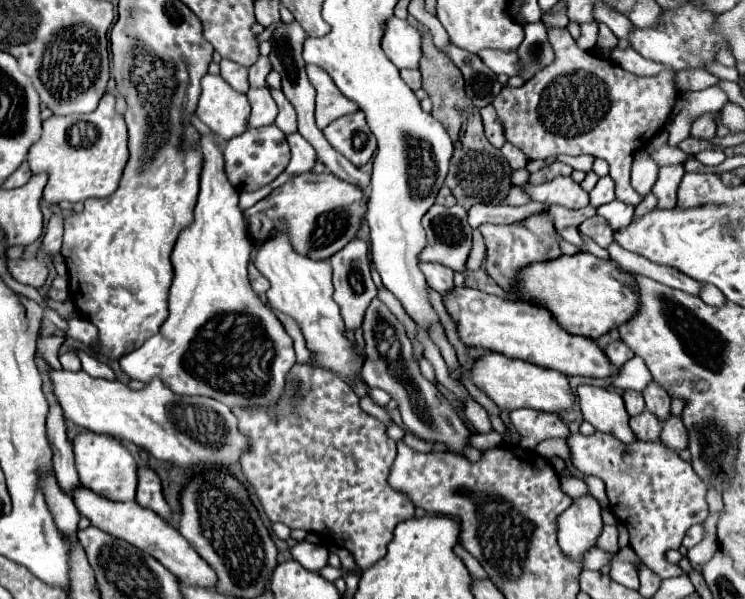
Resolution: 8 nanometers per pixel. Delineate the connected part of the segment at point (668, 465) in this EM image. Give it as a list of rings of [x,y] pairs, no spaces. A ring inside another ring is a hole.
[[[594,432],[592,436],[584,434],[570,434],[566,438],[566,444],[570,448],[570,460],[578,474],[592,474],[598,476],[606,484],[606,496],[610,500],[610,510],[616,514],[616,518],[628,528],[630,532],[630,548],[636,552],[636,556],[654,570],[660,578],[672,578],[682,576],[682,568],[678,564],[670,564],[666,560],[666,550],[680,548],[682,538],[686,530],[692,524],[700,524],[708,516],[708,504],[706,504],[706,490],[708,486],[700,480],[700,476],[694,472],[690,462],[684,462],[676,452],[668,450],[662,442],[632,442],[622,444],[612,434]]]

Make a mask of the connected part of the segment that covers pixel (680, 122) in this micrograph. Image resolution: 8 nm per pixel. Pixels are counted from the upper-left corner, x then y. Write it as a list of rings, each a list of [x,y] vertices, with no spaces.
[[[710,86],[700,92],[684,92],[674,106],[674,114],[666,126],[670,138],[670,146],[678,146],[684,138],[688,138],[688,128],[694,118],[704,112],[718,112],[728,102],[726,92],[720,86]]]

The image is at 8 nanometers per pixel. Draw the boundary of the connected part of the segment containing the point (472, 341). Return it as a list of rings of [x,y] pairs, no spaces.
[[[458,288],[456,294],[452,294],[452,298],[444,298],[444,304],[448,308],[448,314],[454,318],[456,326],[458,326],[460,340],[466,346],[480,346],[480,348],[488,348],[492,352],[502,352],[508,358],[520,358],[520,360],[532,362],[532,364],[542,366],[542,368],[558,370],[566,376],[614,378],[614,376],[620,374],[620,368],[616,368],[608,360],[606,352],[598,348],[596,340],[576,336],[576,334],[568,334],[566,330],[560,328],[560,324],[556,322],[556,318],[552,316],[552,312],[548,308],[534,306],[534,304],[524,302],[524,300],[508,300],[508,298],[500,298],[500,296],[490,296],[490,294],[480,292],[476,288]]]

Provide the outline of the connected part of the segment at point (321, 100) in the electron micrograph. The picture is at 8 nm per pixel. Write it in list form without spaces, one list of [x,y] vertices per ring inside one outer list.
[[[306,68],[306,72],[316,90],[316,124],[320,130],[324,130],[336,118],[358,110],[358,104],[348,100],[322,68]]]

